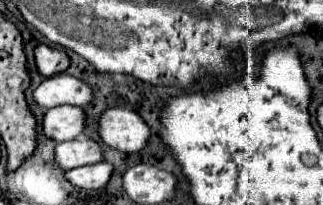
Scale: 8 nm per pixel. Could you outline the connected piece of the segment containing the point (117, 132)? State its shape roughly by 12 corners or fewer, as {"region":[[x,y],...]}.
{"region":[[107,109],[99,135],[113,149],[137,153],[151,129],[133,109]]}

